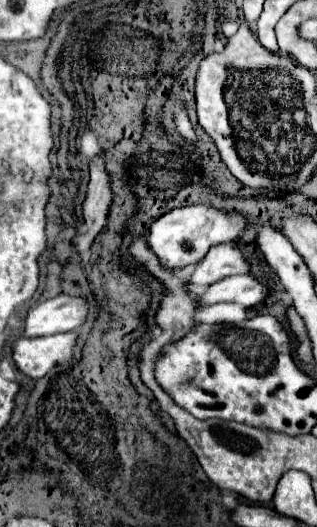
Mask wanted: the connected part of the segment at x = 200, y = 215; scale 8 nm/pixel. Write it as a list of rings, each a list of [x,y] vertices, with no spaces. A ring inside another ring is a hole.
[[[192,205],[192,207],[172,209],[172,211],[164,213],[162,217],[158,217],[150,225],[146,243],[148,243],[148,249],[158,257],[158,261],[166,269],[178,269],[178,267],[198,263],[212,245],[238,241],[238,237],[244,233],[244,229],[246,229],[246,223],[240,215],[224,213],[224,211],[218,211],[212,207],[204,207],[204,205]]]

